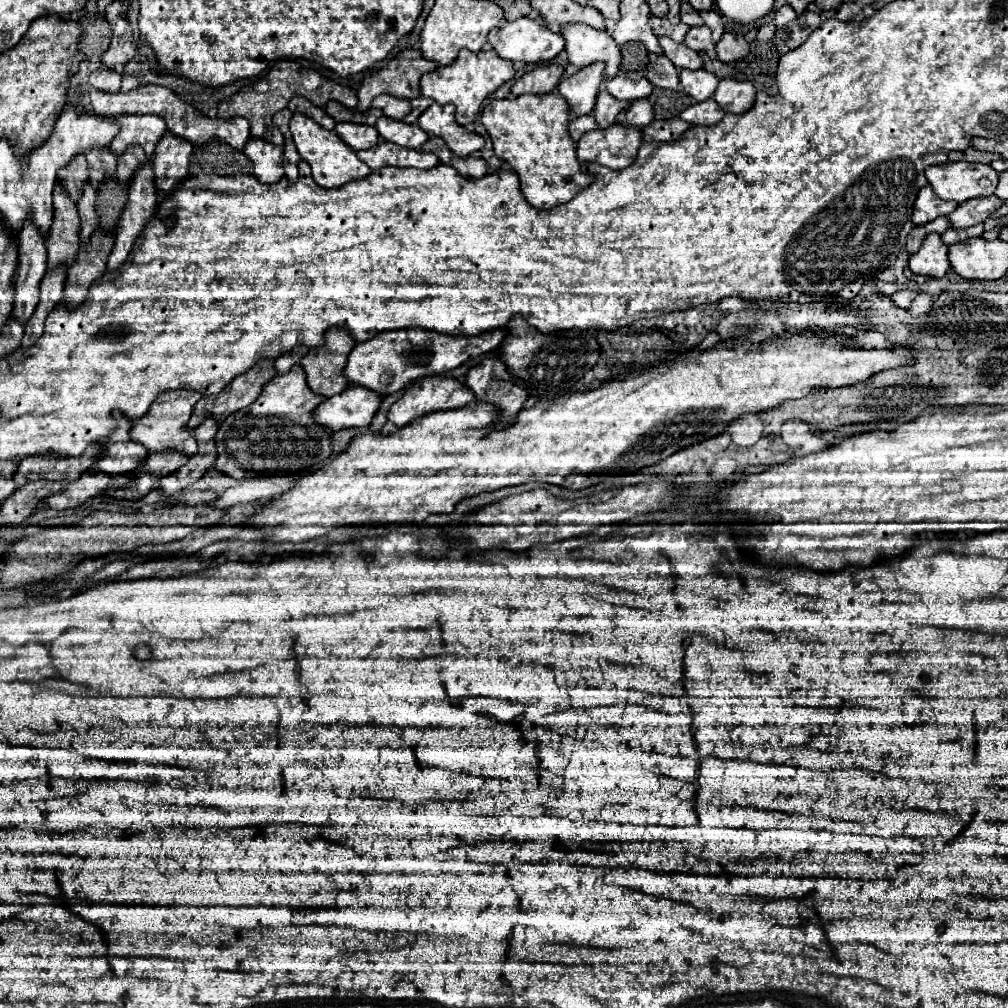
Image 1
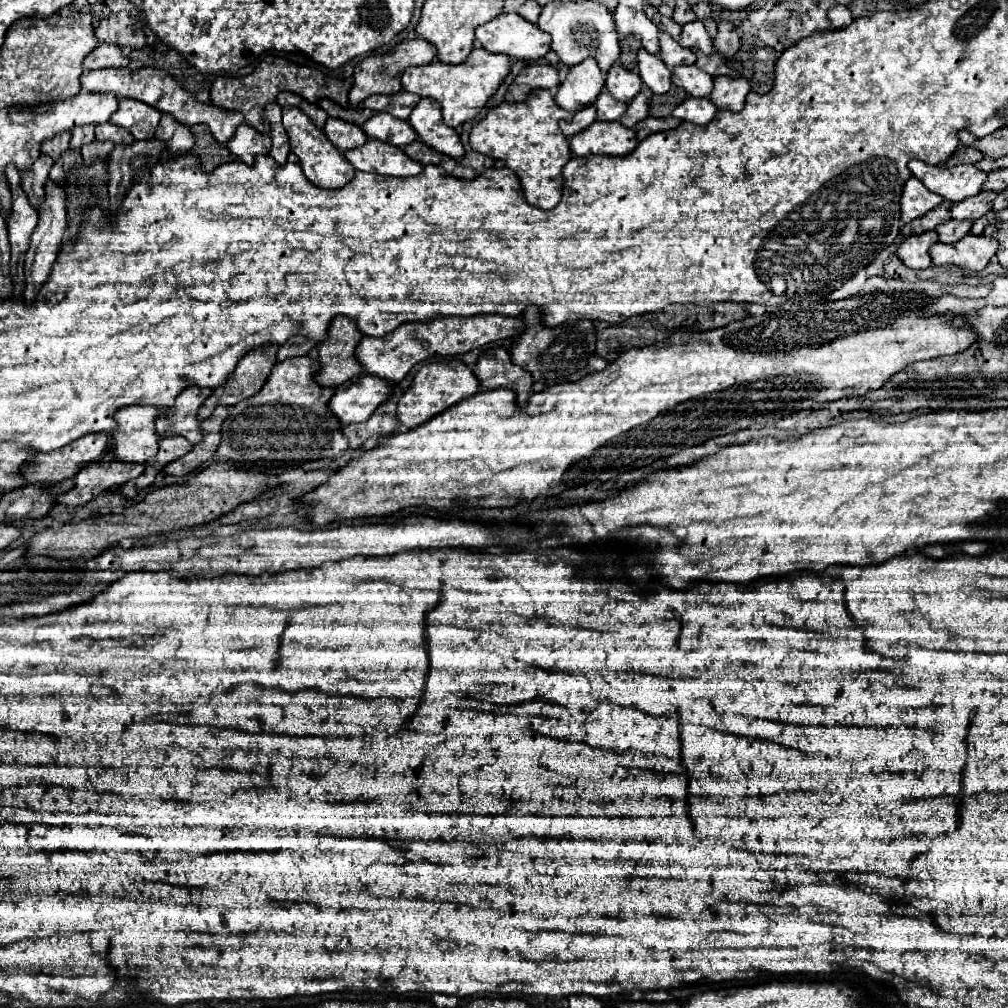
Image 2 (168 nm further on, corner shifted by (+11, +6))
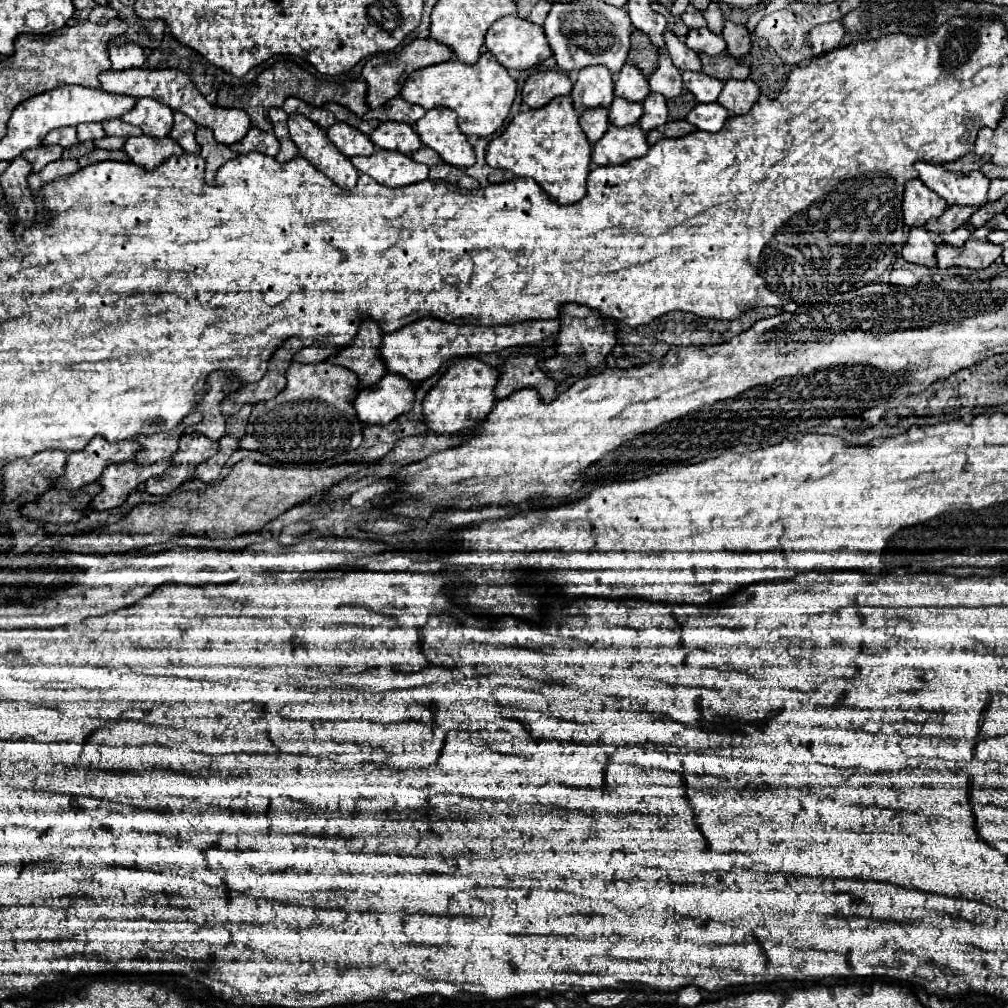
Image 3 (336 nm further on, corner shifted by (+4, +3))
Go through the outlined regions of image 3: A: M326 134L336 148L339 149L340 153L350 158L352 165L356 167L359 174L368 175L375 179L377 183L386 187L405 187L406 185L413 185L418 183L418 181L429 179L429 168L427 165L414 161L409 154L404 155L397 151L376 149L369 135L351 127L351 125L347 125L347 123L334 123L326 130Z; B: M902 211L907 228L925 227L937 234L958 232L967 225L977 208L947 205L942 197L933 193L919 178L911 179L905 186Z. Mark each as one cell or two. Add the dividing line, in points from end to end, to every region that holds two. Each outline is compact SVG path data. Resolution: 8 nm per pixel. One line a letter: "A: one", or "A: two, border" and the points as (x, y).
A: two, border (376, 149), (370, 154), (357, 155), (350, 158)
B: two, border (948, 205), (941, 214), (932, 218), (925, 226)

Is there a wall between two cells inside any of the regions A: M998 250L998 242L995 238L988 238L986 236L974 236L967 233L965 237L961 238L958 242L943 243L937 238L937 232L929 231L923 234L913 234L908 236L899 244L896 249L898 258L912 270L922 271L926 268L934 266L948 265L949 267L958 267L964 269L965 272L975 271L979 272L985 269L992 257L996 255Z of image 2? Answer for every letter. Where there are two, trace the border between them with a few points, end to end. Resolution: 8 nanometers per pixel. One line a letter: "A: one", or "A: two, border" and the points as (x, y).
A: two, border (939, 242), (933, 243), (927, 251), (932, 264)

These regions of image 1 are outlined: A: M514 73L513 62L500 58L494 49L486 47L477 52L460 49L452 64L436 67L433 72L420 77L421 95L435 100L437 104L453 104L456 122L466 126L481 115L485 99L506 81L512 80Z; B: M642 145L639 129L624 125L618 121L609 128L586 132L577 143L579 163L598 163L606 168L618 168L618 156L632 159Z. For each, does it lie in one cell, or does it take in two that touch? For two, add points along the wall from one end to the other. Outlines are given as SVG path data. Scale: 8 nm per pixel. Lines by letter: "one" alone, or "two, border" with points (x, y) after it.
A: one
B: one

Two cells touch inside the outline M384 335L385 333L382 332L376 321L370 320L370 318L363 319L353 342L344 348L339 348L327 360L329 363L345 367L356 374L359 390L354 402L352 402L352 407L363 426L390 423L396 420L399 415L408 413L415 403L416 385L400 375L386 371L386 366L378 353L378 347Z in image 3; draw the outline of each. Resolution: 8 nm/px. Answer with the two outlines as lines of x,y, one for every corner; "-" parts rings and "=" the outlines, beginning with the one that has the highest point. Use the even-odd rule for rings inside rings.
363,319
353,342
339,348
327,362
353,371
359,389
373,387
387,372
378,353
384,335
376,321
=
386,372
373,387
358,390
352,407
363,426
384,425
413,408
415,388
408,379

